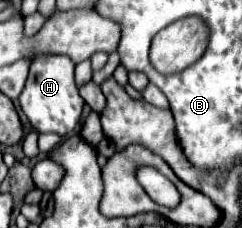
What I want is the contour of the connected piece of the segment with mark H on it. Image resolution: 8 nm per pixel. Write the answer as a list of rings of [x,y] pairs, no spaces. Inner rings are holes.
[[[37,55],[33,59],[27,83],[19,95],[19,105],[39,133],[57,133],[67,137],[77,127],[85,101],[77,91],[73,69],[75,63],[65,55]]]

